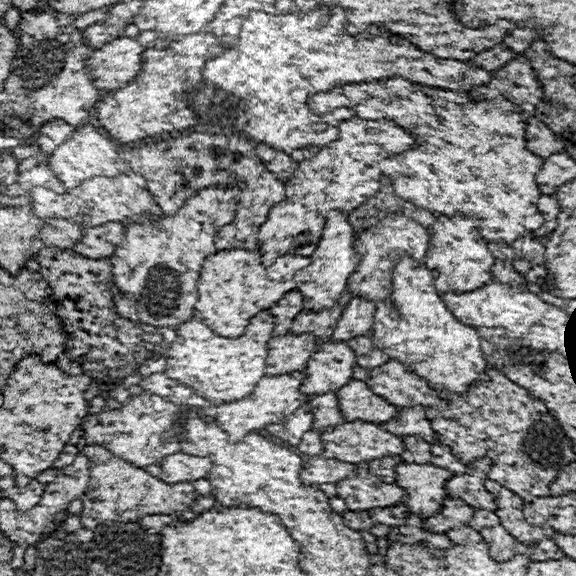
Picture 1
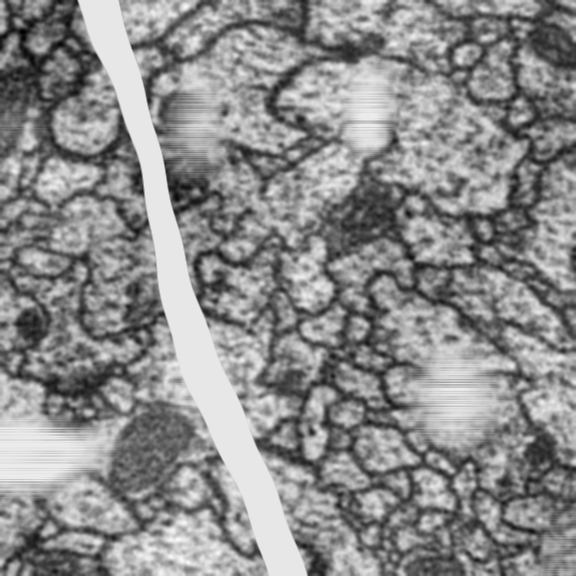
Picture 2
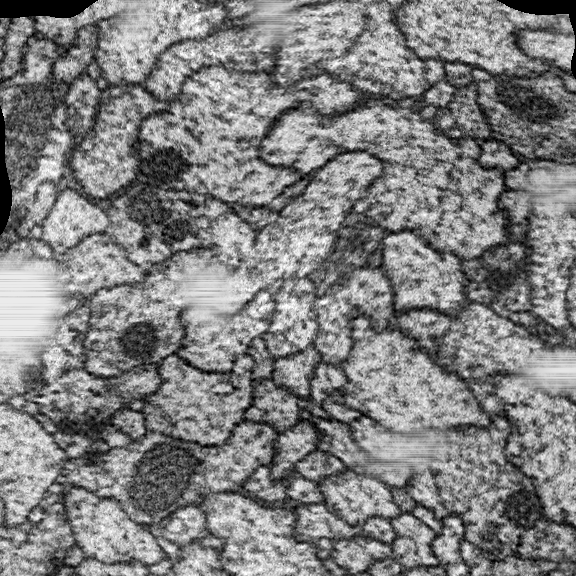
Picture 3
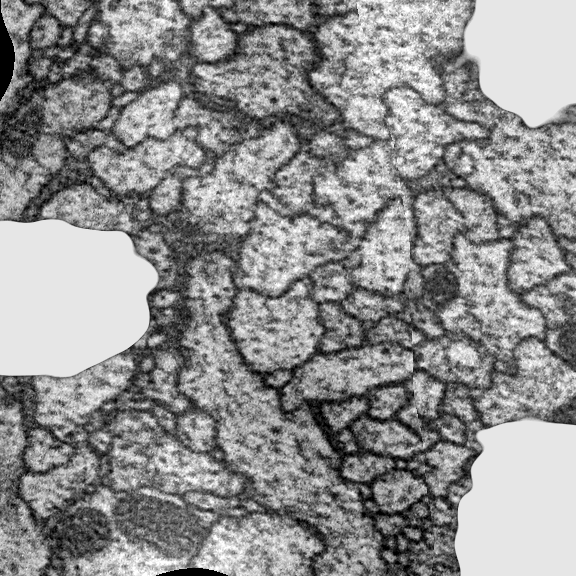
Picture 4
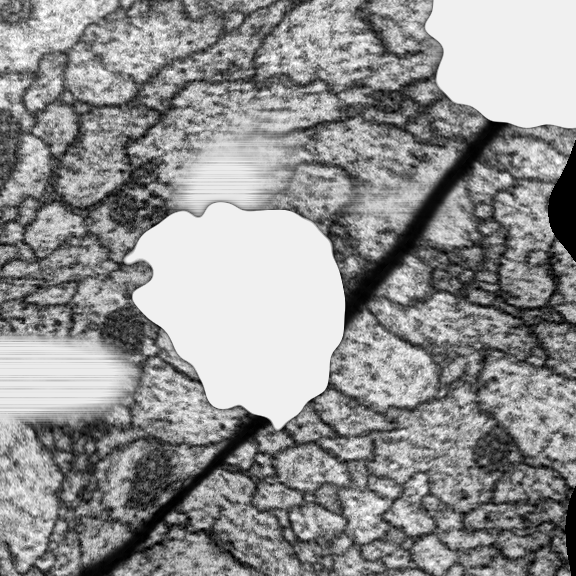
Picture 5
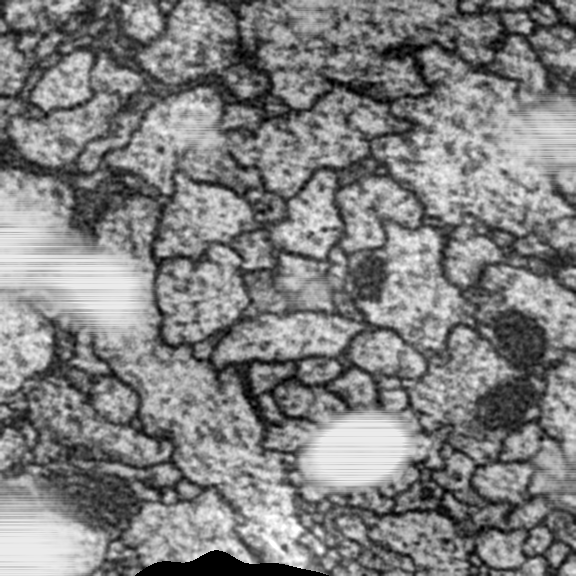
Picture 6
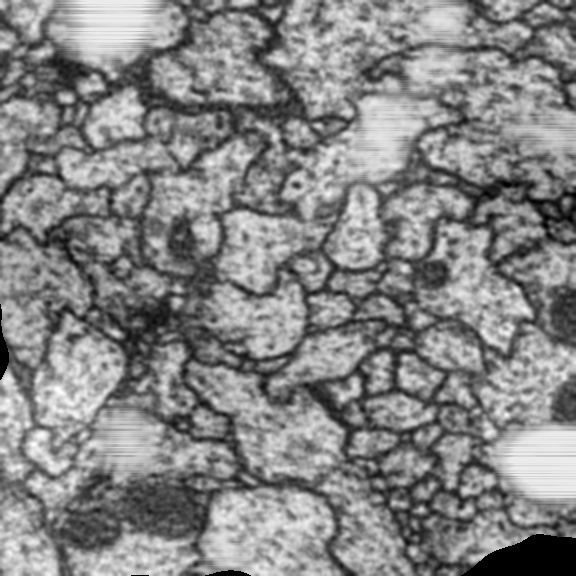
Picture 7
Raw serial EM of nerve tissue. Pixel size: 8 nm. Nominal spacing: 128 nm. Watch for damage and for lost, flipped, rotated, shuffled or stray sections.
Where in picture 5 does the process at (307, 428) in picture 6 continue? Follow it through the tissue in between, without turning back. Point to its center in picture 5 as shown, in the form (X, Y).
(272, 494)

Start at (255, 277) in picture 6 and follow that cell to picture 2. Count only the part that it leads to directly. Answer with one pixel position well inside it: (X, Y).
(298, 364)

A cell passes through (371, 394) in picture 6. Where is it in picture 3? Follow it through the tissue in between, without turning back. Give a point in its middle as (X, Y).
(337, 440)

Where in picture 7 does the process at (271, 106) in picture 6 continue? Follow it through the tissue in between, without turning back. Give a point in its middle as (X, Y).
(329, 127)

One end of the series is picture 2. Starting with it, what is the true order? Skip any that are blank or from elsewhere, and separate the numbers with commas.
2, 3, 5, 1, 7, 4, 6

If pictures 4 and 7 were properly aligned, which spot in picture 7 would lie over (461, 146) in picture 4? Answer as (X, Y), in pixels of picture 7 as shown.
(441, 136)

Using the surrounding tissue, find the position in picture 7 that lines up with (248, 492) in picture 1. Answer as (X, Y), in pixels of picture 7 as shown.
(286, 462)

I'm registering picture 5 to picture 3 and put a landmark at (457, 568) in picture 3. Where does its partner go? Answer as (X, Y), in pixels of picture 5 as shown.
(415, 530)

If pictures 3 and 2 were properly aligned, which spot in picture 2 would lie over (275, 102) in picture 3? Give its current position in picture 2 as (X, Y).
(311, 57)

